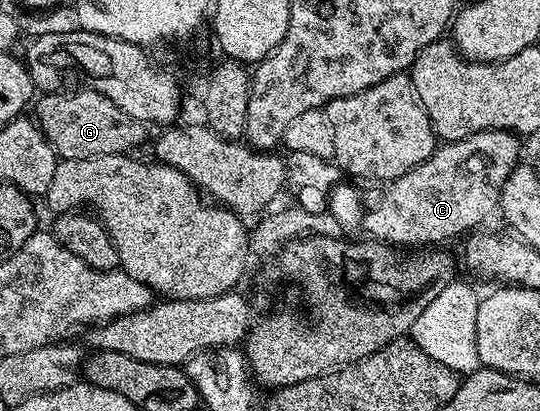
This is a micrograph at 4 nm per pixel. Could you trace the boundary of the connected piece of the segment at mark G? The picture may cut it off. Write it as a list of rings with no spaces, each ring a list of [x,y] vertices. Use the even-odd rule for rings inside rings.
[[[84,87],[76,93],[63,92],[43,93],[33,105],[34,120],[47,136],[47,142],[54,147],[56,157],[68,161],[97,155],[130,154],[146,139],[148,126],[133,119],[133,115],[125,115],[117,103],[105,99],[105,95],[96,89]]]

